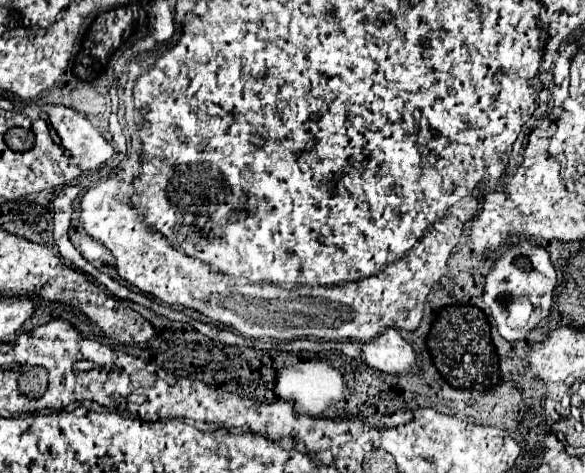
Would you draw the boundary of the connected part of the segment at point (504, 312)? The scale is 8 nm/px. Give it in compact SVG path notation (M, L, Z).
M518 242L506 250L486 276L484 302L490 308L502 338L516 342L524 340L544 318L550 316L556 288L556 270L544 248L532 242Z

